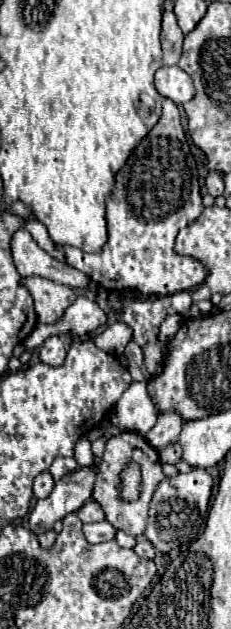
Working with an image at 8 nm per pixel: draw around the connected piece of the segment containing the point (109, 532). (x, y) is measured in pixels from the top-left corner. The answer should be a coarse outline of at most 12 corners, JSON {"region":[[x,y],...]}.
{"region":[[111,523],[83,525],[83,535],[89,543],[115,539]]}

